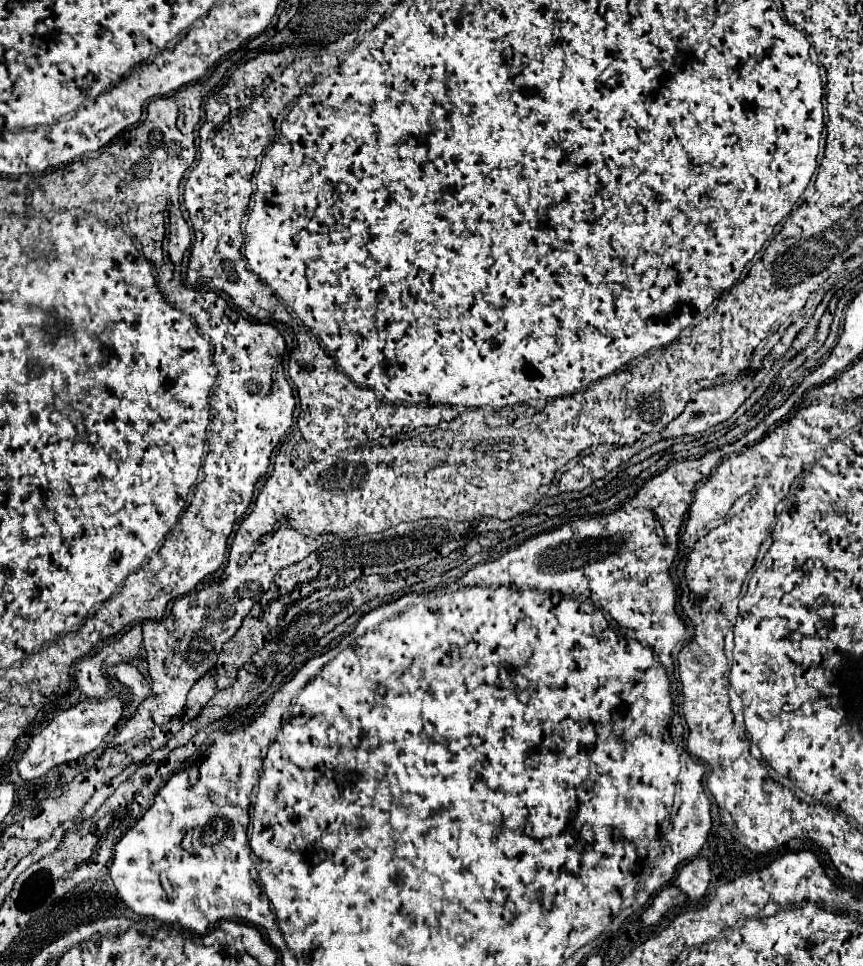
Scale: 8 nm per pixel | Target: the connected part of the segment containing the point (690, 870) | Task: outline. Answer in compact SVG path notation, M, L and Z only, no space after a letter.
M694 858L688 862L672 882L678 890L682 890L688 900L700 900L708 888L710 882L710 866L702 858Z

